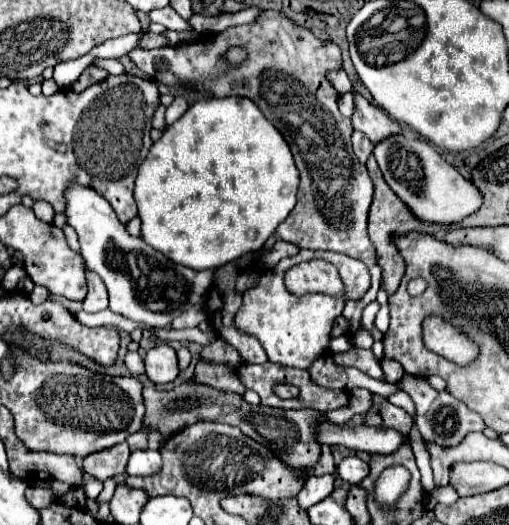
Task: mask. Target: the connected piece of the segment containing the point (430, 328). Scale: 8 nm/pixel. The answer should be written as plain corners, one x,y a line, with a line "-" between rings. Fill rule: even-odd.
432,316
424,322
424,344
428,350
456,364
468,364
478,354
476,344
468,342
464,334
460,334
456,328
452,328
438,316

